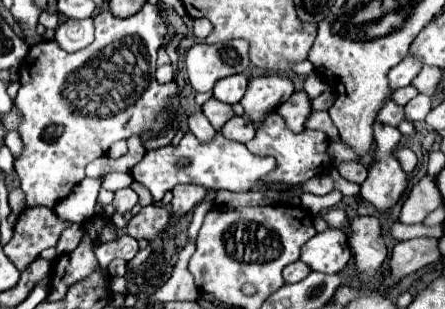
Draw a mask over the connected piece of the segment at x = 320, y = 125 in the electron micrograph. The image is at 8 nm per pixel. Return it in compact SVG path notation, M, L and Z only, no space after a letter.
M313 111L305 123L305 129L315 129L315 131L323 131L327 133L329 139L337 139L339 131L333 125L333 121L329 119L329 111Z

